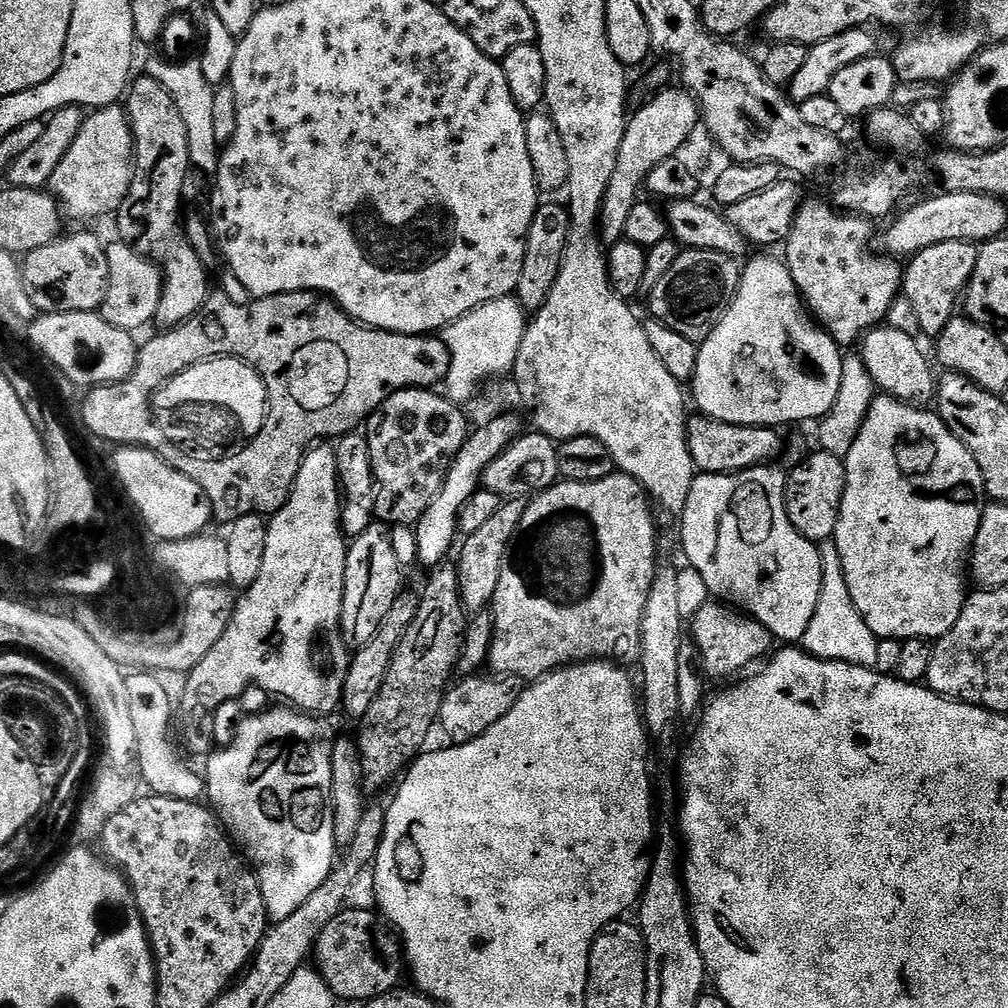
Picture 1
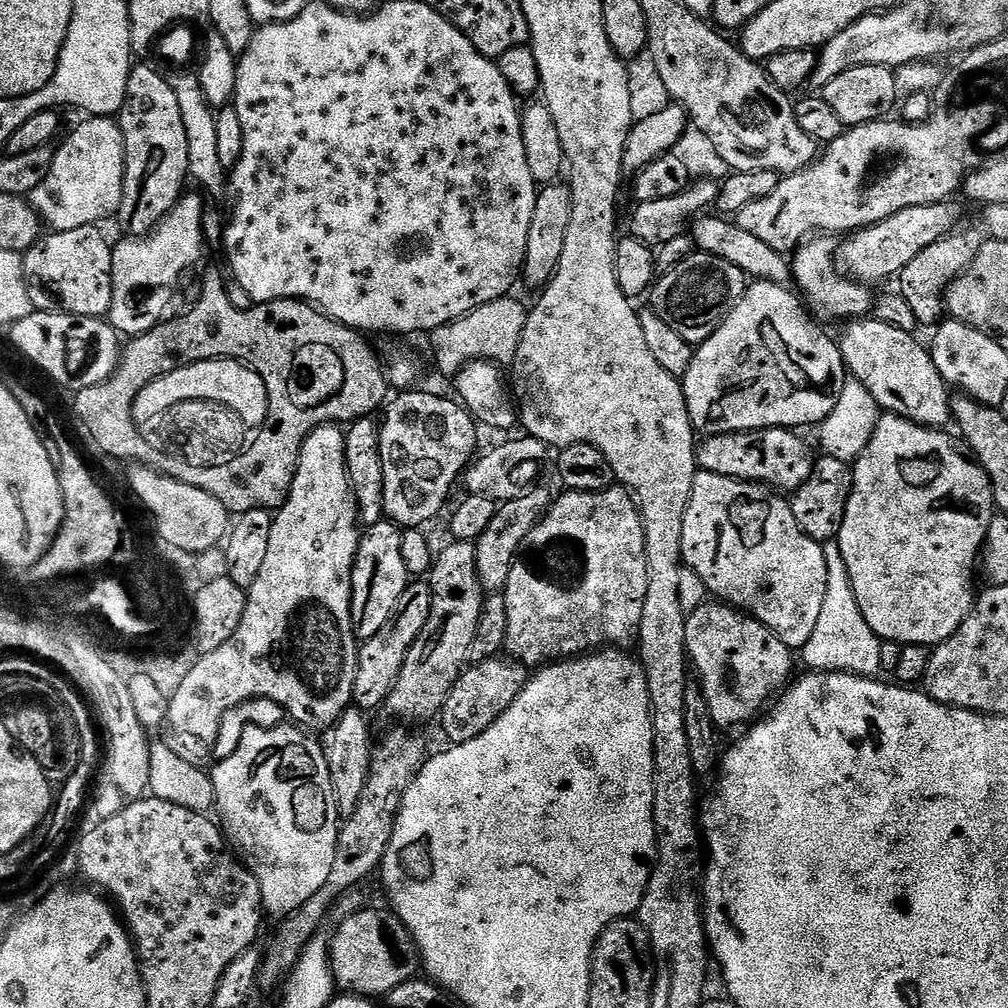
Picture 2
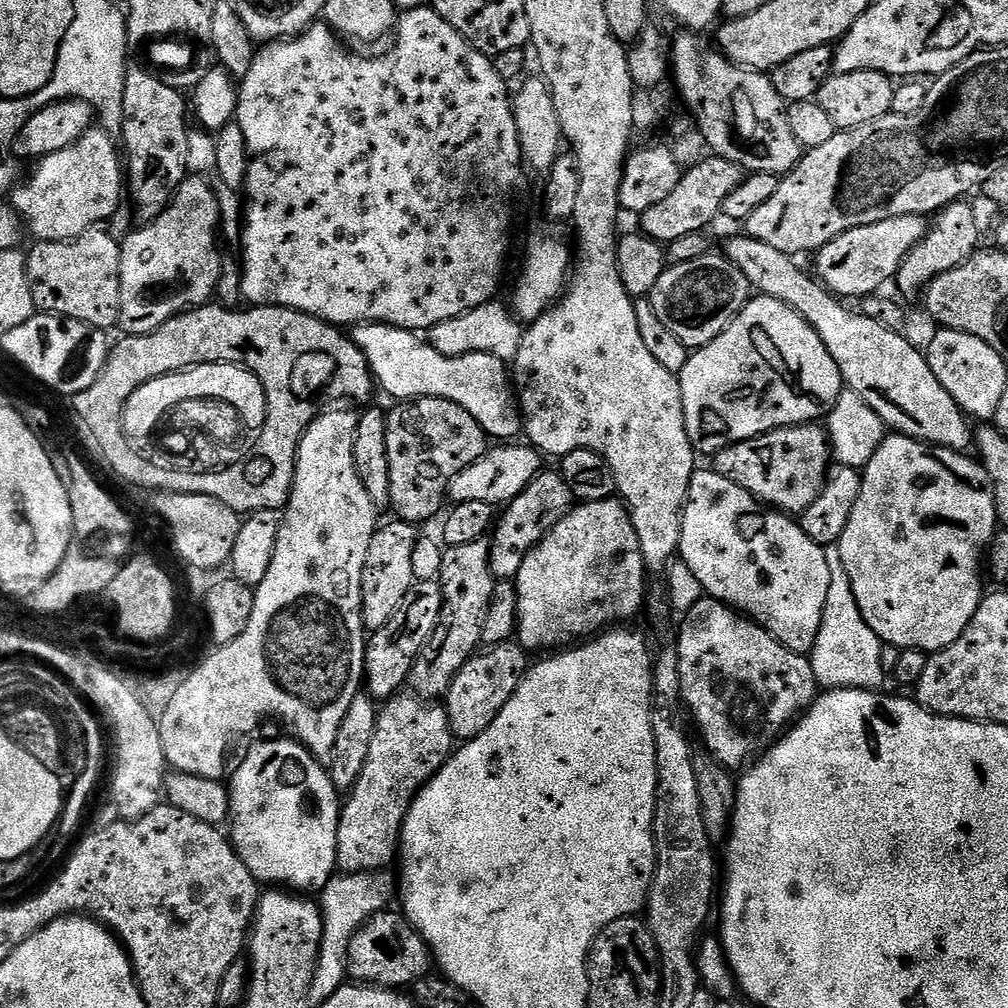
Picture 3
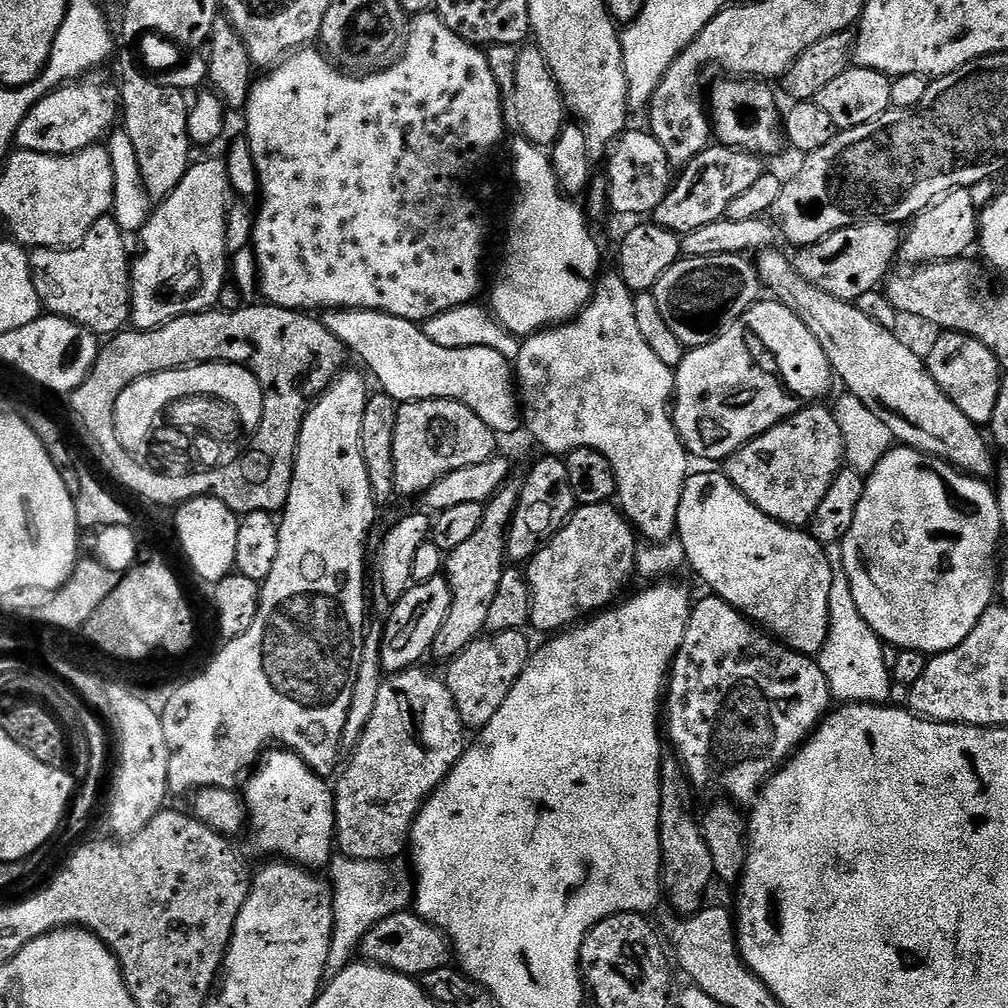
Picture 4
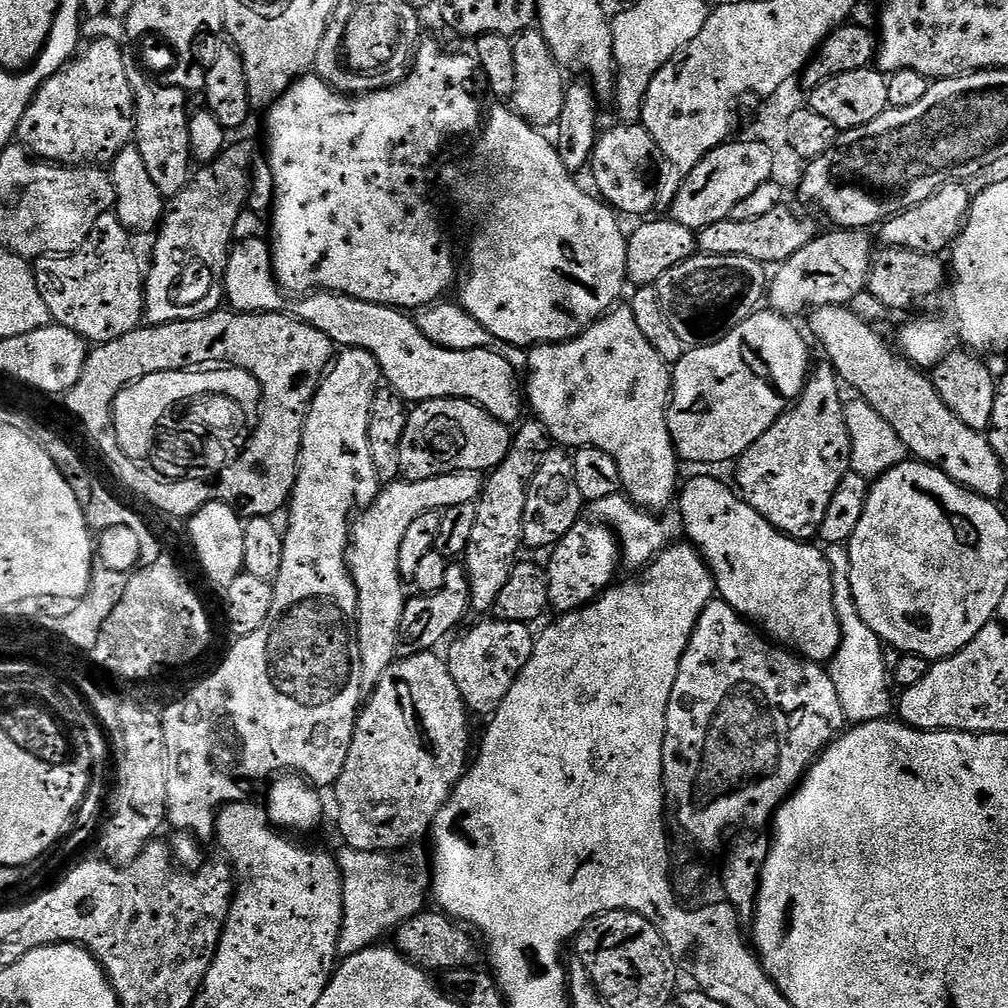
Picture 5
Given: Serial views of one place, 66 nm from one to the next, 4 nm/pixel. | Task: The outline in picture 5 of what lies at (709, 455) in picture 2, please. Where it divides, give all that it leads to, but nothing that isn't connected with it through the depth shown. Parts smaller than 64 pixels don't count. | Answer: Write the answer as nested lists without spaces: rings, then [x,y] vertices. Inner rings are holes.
[[[821,362],[817,368],[815,365],[810,372],[811,379],[804,385],[804,392],[799,400],[780,415],[770,426],[770,430],[766,430],[762,438],[755,440],[734,464],[735,487],[742,493],[748,505],[758,510],[758,514],[762,514],[762,518],[766,518],[766,522],[770,522],[779,532],[805,542],[815,541],[819,537],[822,520],[826,518],[826,510],[830,507],[830,498],[834,498],[838,482],[842,482],[852,466],[850,434],[846,430],[844,417],[845,401],[840,400],[842,384],[833,372],[832,365],[827,362]]]

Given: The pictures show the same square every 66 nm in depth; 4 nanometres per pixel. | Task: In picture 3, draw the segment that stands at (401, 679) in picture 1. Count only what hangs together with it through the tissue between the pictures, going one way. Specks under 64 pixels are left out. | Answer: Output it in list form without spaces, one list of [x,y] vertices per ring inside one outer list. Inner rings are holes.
[[[487,539],[466,542],[466,546],[445,547],[438,581],[444,605],[434,634],[426,646],[422,646],[412,667],[410,688],[415,695],[429,702],[447,697],[456,672],[462,670],[462,666],[466,666],[466,662],[481,647],[482,626],[486,626],[486,610],[490,610],[490,598],[496,582],[496,577],[492,575]]]

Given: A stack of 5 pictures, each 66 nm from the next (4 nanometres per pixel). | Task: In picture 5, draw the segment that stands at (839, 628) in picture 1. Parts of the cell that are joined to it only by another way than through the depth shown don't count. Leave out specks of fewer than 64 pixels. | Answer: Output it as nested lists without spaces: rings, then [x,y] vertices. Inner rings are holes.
[[[847,555],[832,556],[832,589],[834,590],[834,610],[840,623],[840,645],[830,663],[827,665],[828,676],[838,690],[838,702],[842,702],[845,717],[849,721],[865,724],[871,720],[883,720],[893,711],[894,696],[888,693],[890,688],[890,669],[882,658],[882,641],[880,637],[866,626],[858,614],[854,594],[850,586],[850,562]]]

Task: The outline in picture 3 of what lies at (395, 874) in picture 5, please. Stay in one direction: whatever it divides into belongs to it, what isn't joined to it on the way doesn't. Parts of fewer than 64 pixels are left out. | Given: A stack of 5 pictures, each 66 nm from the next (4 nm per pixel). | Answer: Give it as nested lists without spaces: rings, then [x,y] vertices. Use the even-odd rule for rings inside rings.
[[[377,870],[374,872],[346,872],[343,874],[333,875],[328,881],[327,886],[319,893],[318,900],[322,905],[324,913],[324,929],[322,930],[322,942],[320,943],[320,953],[316,959],[316,973],[312,979],[312,988],[308,992],[308,1002],[312,1006],[323,1005],[325,1000],[332,997],[340,988],[343,988],[346,983],[346,973],[348,970],[348,962],[346,953],[352,936],[360,929],[364,923],[375,916],[377,912],[383,912],[389,907],[388,904],[398,896],[398,880],[395,875],[391,876],[391,871]]]

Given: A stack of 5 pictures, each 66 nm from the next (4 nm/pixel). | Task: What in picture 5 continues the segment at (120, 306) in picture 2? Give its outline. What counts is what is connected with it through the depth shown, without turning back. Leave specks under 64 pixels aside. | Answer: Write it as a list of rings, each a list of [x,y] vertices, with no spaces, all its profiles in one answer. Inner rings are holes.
[[[236,144],[225,147],[224,151],[216,157],[210,164],[205,164],[189,179],[188,185],[183,188],[177,196],[171,197],[170,207],[164,213],[164,219],[161,220],[158,231],[155,233],[156,245],[152,248],[152,265],[147,265],[146,275],[144,276],[144,315],[149,325],[169,324],[170,322],[178,322],[179,320],[197,320],[203,316],[210,315],[211,312],[221,311],[222,305],[225,303],[224,295],[224,278],[228,271],[228,258],[230,249],[233,247],[234,224],[238,222],[238,218],[245,211],[246,201],[250,195],[250,188],[244,185],[244,167],[248,164],[248,155],[252,152],[252,148],[248,144]]]

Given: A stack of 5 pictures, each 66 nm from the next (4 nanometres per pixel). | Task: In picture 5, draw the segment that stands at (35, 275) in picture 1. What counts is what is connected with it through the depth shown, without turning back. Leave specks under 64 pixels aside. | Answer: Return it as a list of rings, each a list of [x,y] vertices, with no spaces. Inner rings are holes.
[[[109,210],[94,222],[86,242],[74,252],[63,256],[41,256],[35,261],[34,271],[38,294],[42,294],[42,302],[50,310],[52,320],[64,328],[74,330],[83,340],[93,345],[105,344],[111,340],[130,334],[135,328],[141,327],[144,315],[144,276],[142,264],[132,249],[133,237],[122,226],[115,211]]]

